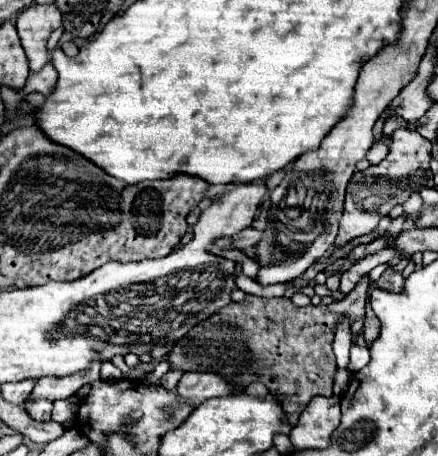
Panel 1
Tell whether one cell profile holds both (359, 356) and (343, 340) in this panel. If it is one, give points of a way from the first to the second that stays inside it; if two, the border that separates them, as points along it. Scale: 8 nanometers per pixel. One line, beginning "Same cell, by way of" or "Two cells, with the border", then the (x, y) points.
Two cells, with the border (348, 368), (348, 365), (350, 364), (349, 354), (354, 343)

